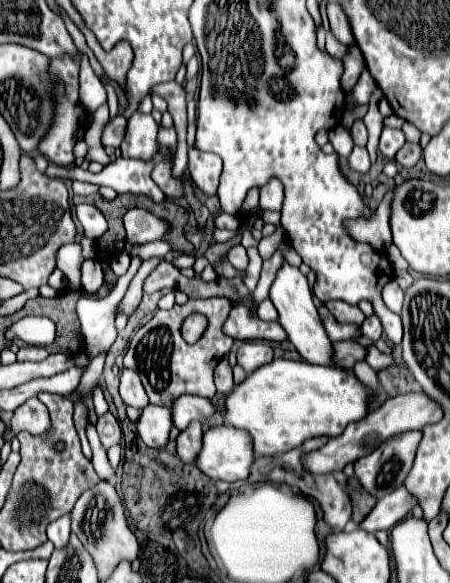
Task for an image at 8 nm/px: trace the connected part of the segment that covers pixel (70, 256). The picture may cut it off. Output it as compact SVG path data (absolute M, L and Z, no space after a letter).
M65 244L57 252L57 268L67 276L69 284L79 288L81 286L81 244Z

